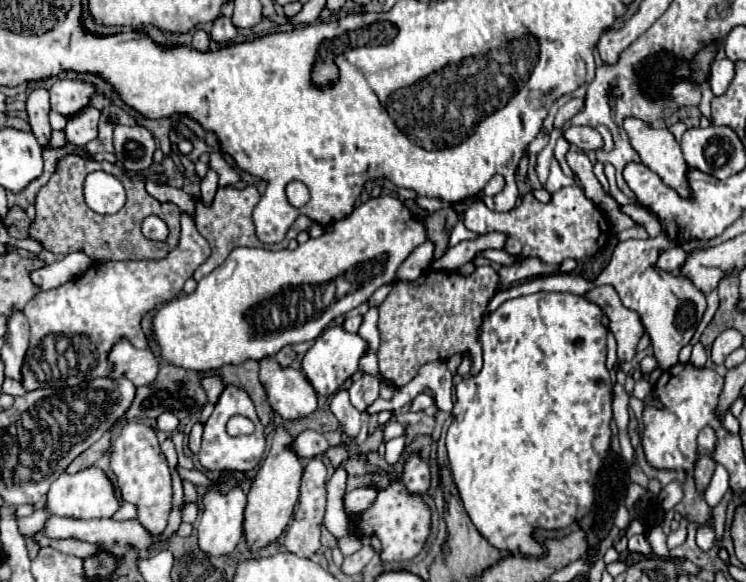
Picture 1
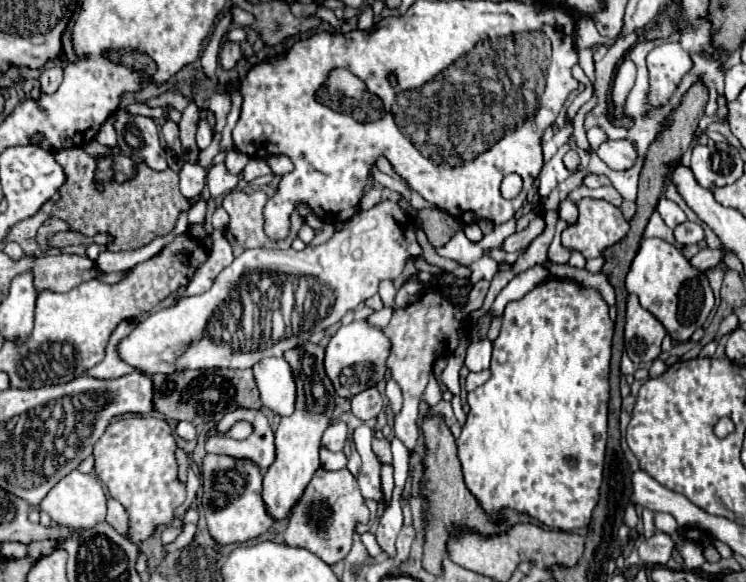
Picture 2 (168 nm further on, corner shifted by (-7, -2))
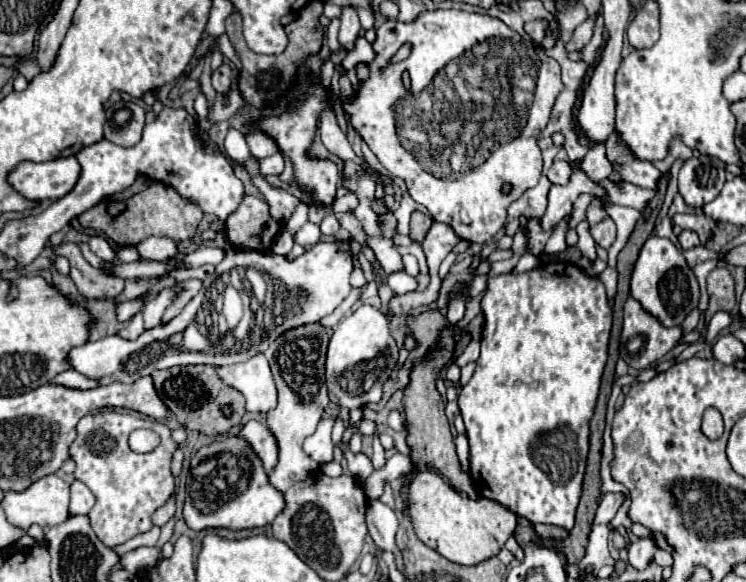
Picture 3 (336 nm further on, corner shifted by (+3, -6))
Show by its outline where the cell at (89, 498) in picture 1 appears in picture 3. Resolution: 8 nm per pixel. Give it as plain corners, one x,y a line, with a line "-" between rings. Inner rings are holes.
48,475
38,479
36,483
32,483
26,491
22,493
4,493
6,499
2,503
6,517
12,525
18,525
22,529
28,529
32,523
38,523
40,527
52,527
52,525
60,525
70,517
68,505
70,505
70,483
66,483
64,479
60,479
58,475

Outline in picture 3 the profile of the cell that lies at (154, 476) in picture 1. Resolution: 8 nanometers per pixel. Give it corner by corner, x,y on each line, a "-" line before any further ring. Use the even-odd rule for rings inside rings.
102,409
80,419
78,437
70,447
70,457
76,461
76,479
80,479
96,497
96,505
88,517
104,545
122,545
152,527
154,511
170,499
176,487
170,473
170,459
174,449
176,443
170,437
170,429
154,419
118,413
114,409
-
140,427
158,431
162,439
162,443
150,453
136,453
128,445
128,435

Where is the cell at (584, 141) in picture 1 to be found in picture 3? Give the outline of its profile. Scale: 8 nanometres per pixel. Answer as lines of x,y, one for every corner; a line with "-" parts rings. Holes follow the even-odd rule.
616,131
608,137
606,157
622,181
646,189
656,189
656,183
662,177
662,173
652,163
644,163
642,159
632,159
632,151
628,151
624,143
620,143
620,135
616,135

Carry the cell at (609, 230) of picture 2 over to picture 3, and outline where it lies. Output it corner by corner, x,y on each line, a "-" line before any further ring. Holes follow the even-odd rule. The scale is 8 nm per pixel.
606,217
600,223
596,223
592,227
592,237
594,237
596,245
600,245
604,249
610,249
614,239
616,239
616,225
614,225
614,221
610,217

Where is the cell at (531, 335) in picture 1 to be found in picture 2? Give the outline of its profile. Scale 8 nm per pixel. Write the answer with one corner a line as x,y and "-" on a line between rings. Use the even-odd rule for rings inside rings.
550,279
540,283
530,295
526,295
520,301
510,301
504,309
502,315
502,327
500,335
494,341
492,349
492,363
490,363
490,379
468,393
468,421
462,429
462,435
458,439
458,455
460,463
464,469
464,481
468,489
474,493
474,497
490,511
492,515
498,513
504,507
516,509
520,513
526,513
540,523
552,527
552,529
562,529
562,531
572,531
578,527
586,527
590,523
592,511
598,503
598,491
602,483
602,467
604,467
604,449
606,449
606,437
608,437
608,399
610,399
610,385
608,385
608,373
610,373
610,353
612,353
612,333
614,333
614,321
608,315
608,305
600,297
598,289
584,287
576,281
570,279

